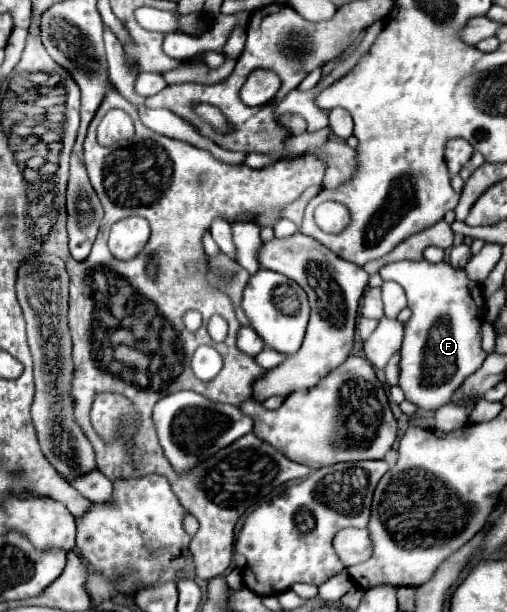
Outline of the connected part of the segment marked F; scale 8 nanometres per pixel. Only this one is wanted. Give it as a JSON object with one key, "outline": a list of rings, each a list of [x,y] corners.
{"outline":[[[426,260],[386,264],[380,270],[380,276],[382,280],[398,282],[404,288],[408,308],[412,310],[410,320],[404,324],[398,386],[408,402],[422,410],[438,410],[438,406],[444,406],[454,390],[474,374],[486,358],[486,352],[480,346],[485,308],[482,286],[468,280],[464,270],[454,270],[446,262],[430,264]]]}

